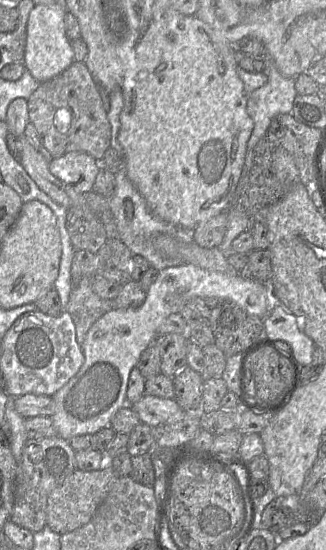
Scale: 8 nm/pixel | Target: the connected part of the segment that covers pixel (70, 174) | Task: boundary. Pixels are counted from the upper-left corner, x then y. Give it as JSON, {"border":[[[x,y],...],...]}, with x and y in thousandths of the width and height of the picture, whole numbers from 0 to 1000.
{"border":[[[227,275],[160,289],[147,298],[163,320],[230,349],[285,347],[304,295],[261,276]]]}

